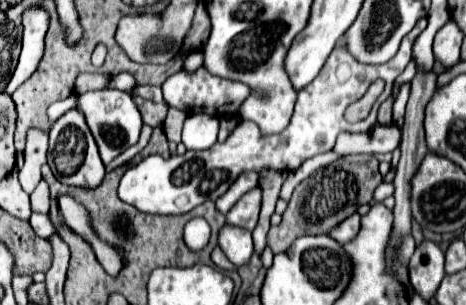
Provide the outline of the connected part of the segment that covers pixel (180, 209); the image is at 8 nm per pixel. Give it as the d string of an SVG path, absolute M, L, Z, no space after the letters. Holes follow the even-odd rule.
M426 18L418 20L418 24L408 32L406 40L402 40L396 56L390 58L386 64L358 64L358 60L354 60L350 52L346 52L346 46L338 44L334 52L330 54L328 62L324 64L322 72L316 76L316 80L312 80L306 88L298 92L292 120L286 126L286 130L282 130L280 134L262 136L258 132L258 124L250 120L242 120L238 122L238 126L232 130L232 134L228 136L224 144L216 142L212 148L202 150L202 152L186 150L186 154L170 156L168 160L156 154L144 158L136 166L136 208L140 212L150 212L150 214L186 214L198 204L206 202L208 198L210 200L220 198L230 188L230 184L234 184L234 180L246 170L260 172L264 168L270 168L278 172L284 172L284 170L292 172L300 168L304 160L322 152L330 152L340 132L366 132L376 122L378 108L390 96L394 80L408 66L410 56L412 56L410 54L412 42L426 28L426 24L428 24ZM378 78L386 82L386 90L376 100L370 116L356 124L346 122L344 118L346 108L352 102L358 102L368 90L368 86Z

